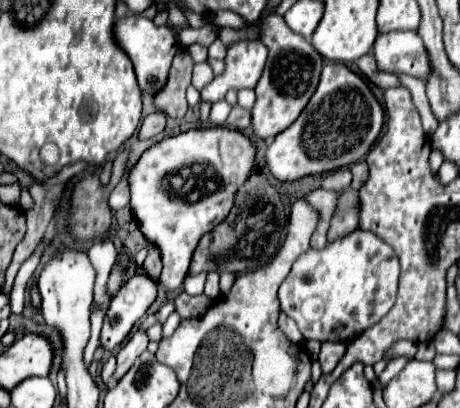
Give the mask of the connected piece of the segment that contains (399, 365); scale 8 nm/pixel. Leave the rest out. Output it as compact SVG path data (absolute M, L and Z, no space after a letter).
M401 356L401 358L397 358L397 360L391 360L389 364L387 364L387 368L381 372L381 376L379 376L379 380L381 380L381 384L387 384L395 374L399 374L399 370L403 370L403 366L409 362L409 358L405 358L405 356Z

